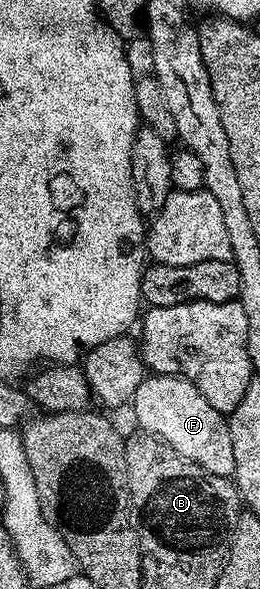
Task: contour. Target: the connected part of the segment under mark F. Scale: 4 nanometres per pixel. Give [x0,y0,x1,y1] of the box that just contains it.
[134,374,234,476]

